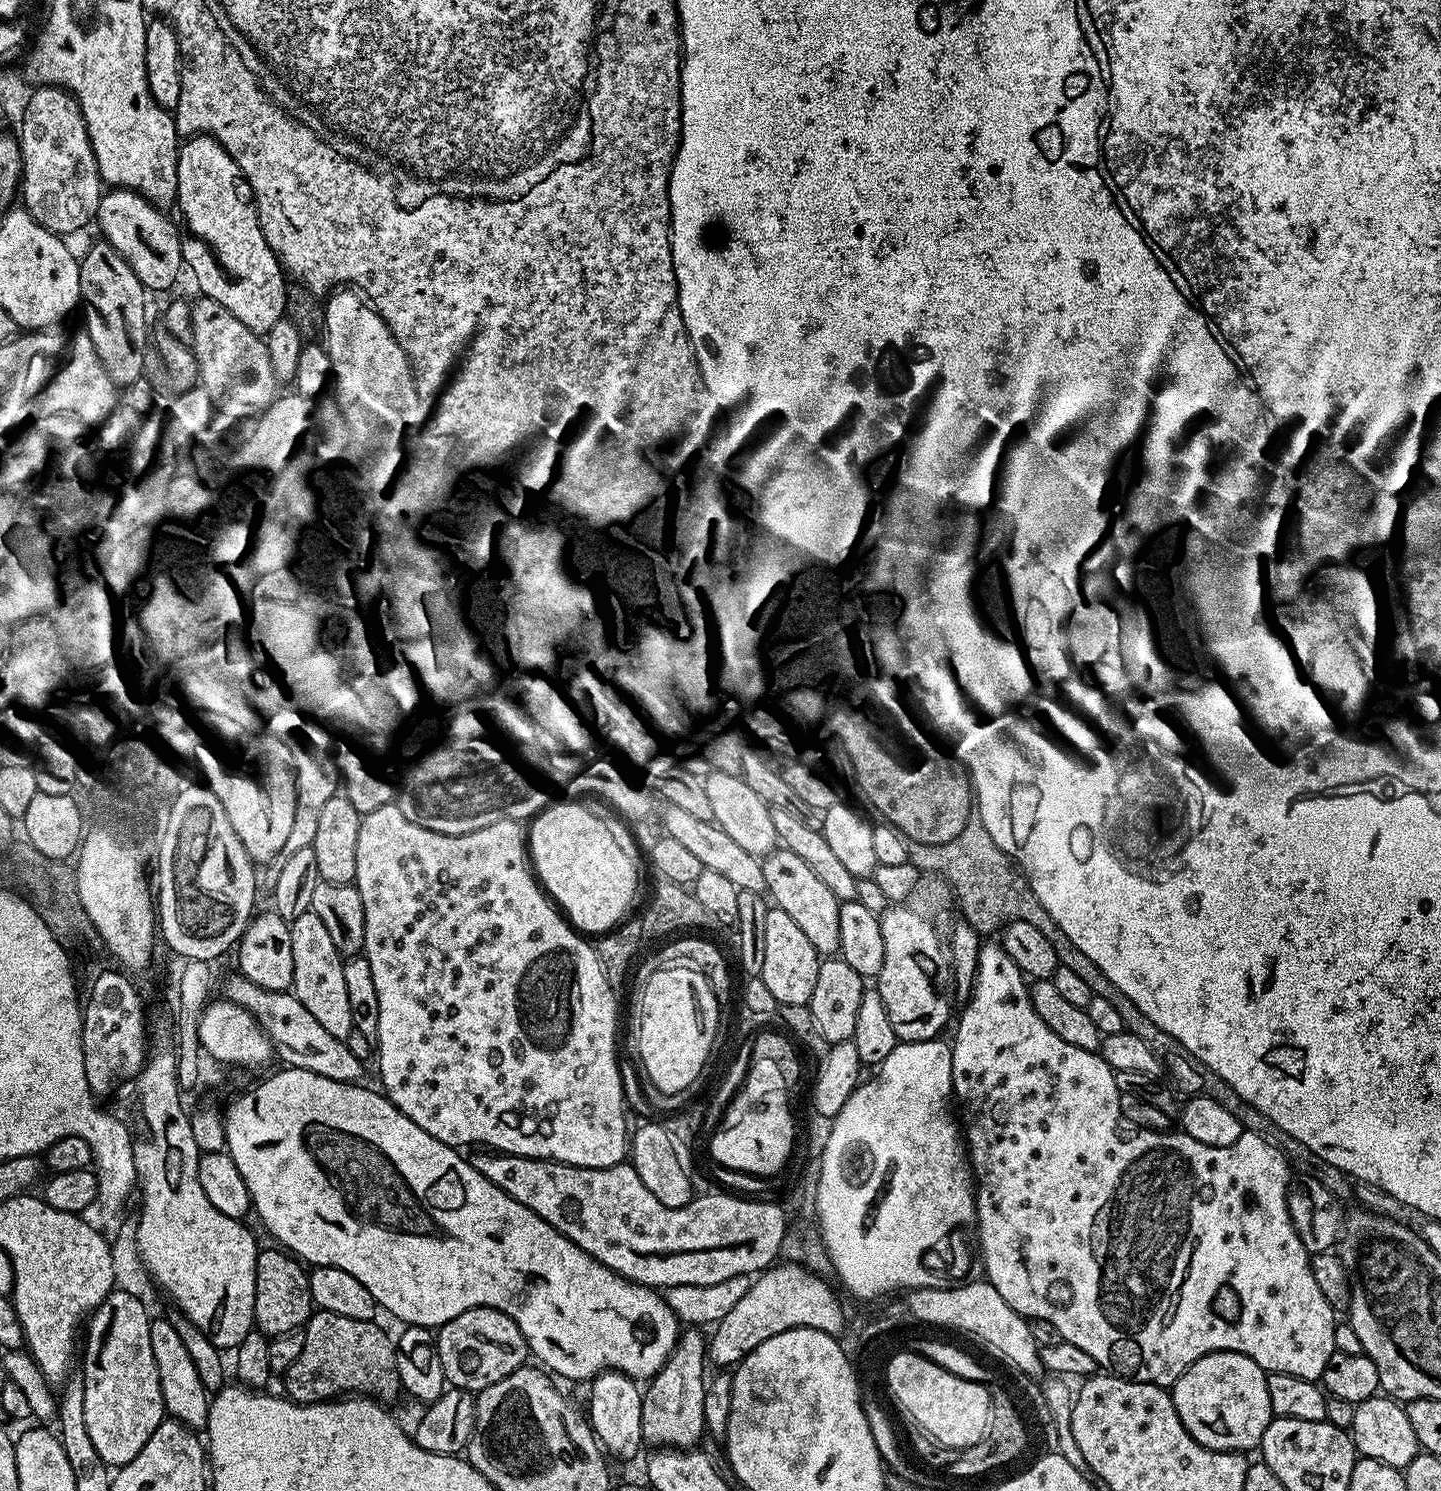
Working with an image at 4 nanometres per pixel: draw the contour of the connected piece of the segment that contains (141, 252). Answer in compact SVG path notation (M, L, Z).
M112 188L105 191L100 197L100 205L96 211L95 223L100 224L100 232L104 235L101 237L107 244L114 246L114 250L118 250L118 254L122 254L126 262L130 262L130 270L138 274L138 278L149 293L166 291L179 278L180 268L182 272L184 264L182 239L180 240L179 234L176 233L171 218L164 212L167 211L163 207L151 204L146 197L139 196L137 192L132 192L129 188Z

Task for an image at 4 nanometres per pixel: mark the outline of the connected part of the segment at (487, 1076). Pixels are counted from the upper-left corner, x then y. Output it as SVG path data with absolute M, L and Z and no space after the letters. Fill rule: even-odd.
M395 802L386 806L378 806L378 810L370 810L360 817L358 826L358 846L354 853L354 870L356 871L355 886L358 894L362 896L362 910L365 914L364 926L364 950L363 955L370 962L370 970L374 974L374 990L378 990L378 1034L374 1037L374 1056L380 1059L380 1080L384 1083L383 1095L395 1106L414 1126L422 1126L430 1138L438 1138L446 1146L460 1150L463 1144L489 1144L489 1149L509 1156L529 1156L535 1160L557 1160L563 1164L573 1164L579 1168L609 1168L621 1163L630 1152L630 1127L624 1117L626 1105L624 1091L618 1074L618 1062L616 1061L616 996L617 993L606 982L606 974L596 957L596 949L588 944L583 935L573 928L571 923L554 907L553 901L546 895L543 887L538 883L533 869L530 867L530 852L526 847L526 832L515 820L499 820L490 826L482 826L482 830L474 830L470 834L438 834L434 830L426 830L426 826L414 826L414 822L402 815Z

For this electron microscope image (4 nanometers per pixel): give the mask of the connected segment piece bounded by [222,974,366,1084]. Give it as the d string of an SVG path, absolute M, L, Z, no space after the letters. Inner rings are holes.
M233 974L224 984L223 999L242 1006L258 1022L258 1026L268 1036L272 1044L275 1059L281 1065L289 1068L310 1070L314 1074L322 1074L322 1078L337 1080L343 1084L355 1084L361 1078L365 1061L354 1057L347 1048L345 1041L334 1038L320 1023L314 1019L314 1014L302 1006L295 992L271 992L262 990L262 986L254 986L245 976Z

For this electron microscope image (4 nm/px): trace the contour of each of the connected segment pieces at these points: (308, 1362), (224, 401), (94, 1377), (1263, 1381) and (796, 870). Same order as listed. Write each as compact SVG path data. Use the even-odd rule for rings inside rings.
M313 1311L303 1329L306 1346L302 1346L302 1354L294 1358L290 1370L283 1373L283 1391L297 1404L319 1404L341 1394L363 1394L381 1402L401 1395L396 1346L393 1337L388 1337L378 1325L370 1320Z
M201 295L200 300L193 299L192 306L192 342L191 350L198 358L200 365L200 384L212 395L212 401L217 409L228 416L260 416L269 411L278 399L282 388L281 381L277 380L274 365L270 362L268 345L261 333L250 330L250 326L242 326L222 302L214 302L214 298Z
M113 1290L86 1321L88 1337L82 1340L86 1431L90 1434L98 1457L112 1470L129 1464L138 1450L150 1442L150 1434L154 1434L154 1430L158 1430L160 1423L166 1419L158 1366L154 1362L154 1350L150 1347L151 1325L147 1306L134 1293L120 1290Z
M1211 1352L1198 1358L1170 1388L1182 1426L1199 1444L1219 1452L1247 1453L1259 1445L1266 1426L1274 1418L1270 1406L1268 1376L1246 1354Z
M780 846L769 856L763 857L762 878L771 903L786 910L786 914L794 918L794 922L802 929L802 934L810 938L810 946L814 946L814 950L820 953L821 957L835 957L840 951L838 910L841 901L837 900L834 894L830 894L830 889L814 875L814 870L810 870L810 866L806 866L806 862L798 858L798 854Z

